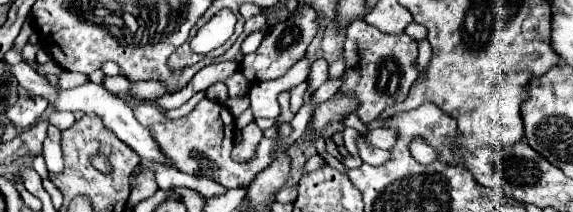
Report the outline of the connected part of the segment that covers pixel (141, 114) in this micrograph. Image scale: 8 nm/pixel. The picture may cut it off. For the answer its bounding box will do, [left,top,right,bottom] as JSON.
[133,76,341,188]

